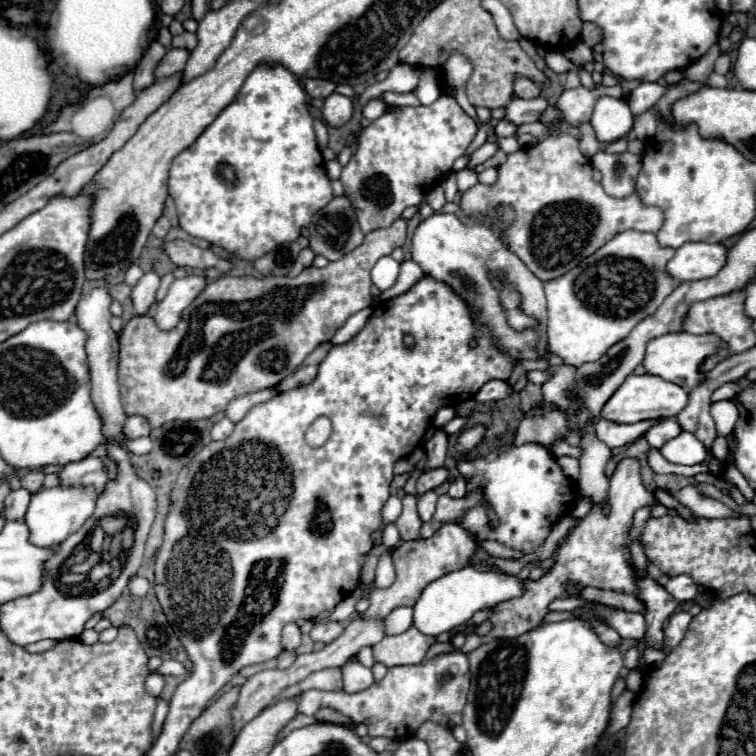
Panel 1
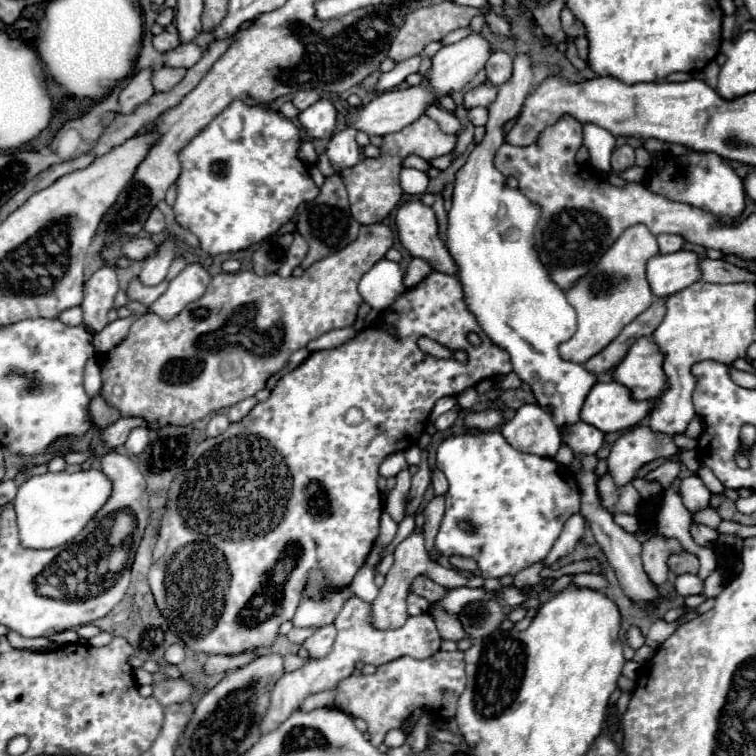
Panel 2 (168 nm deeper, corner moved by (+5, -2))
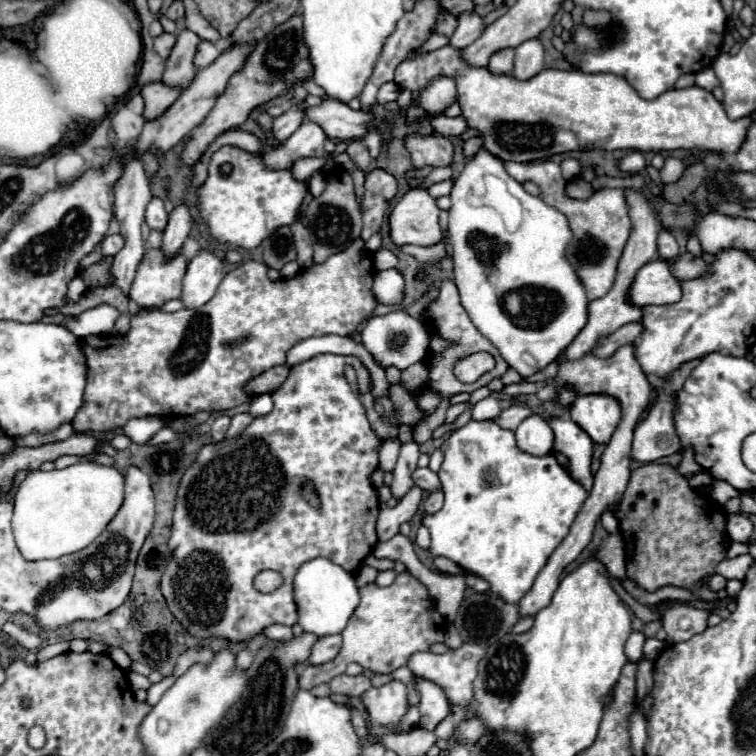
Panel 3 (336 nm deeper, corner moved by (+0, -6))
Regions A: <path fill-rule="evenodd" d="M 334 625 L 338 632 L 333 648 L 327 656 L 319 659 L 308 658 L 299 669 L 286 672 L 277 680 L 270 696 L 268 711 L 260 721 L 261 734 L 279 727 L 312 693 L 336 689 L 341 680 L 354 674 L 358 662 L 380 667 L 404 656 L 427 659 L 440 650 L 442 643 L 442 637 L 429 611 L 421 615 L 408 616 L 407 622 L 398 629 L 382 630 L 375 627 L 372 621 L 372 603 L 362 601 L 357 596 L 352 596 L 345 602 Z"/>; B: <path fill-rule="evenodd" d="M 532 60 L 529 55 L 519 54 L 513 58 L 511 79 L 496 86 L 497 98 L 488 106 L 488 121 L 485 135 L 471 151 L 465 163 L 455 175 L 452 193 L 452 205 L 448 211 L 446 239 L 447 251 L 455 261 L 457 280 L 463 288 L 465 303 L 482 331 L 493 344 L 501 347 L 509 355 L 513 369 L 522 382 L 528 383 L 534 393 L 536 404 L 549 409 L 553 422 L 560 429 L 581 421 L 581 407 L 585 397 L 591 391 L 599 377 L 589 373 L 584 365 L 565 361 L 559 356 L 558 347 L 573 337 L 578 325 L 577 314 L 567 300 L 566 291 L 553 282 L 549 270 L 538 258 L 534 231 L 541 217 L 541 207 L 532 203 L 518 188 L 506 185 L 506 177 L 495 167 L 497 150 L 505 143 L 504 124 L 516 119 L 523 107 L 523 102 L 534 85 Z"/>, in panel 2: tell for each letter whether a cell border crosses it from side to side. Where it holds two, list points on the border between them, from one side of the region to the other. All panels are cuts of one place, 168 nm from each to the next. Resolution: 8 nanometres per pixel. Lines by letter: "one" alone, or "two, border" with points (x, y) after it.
A: one
B: one

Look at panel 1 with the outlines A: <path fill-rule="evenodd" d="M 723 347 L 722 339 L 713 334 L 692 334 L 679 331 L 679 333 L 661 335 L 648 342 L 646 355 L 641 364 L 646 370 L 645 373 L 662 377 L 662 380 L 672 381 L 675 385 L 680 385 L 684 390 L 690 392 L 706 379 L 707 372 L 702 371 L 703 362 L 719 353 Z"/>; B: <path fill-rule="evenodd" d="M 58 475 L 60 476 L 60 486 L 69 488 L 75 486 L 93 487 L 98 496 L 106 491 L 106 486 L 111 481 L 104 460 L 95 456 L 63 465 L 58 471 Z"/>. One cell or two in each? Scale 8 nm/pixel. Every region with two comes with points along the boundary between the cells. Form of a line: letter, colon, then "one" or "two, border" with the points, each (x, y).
A: one
B: one

